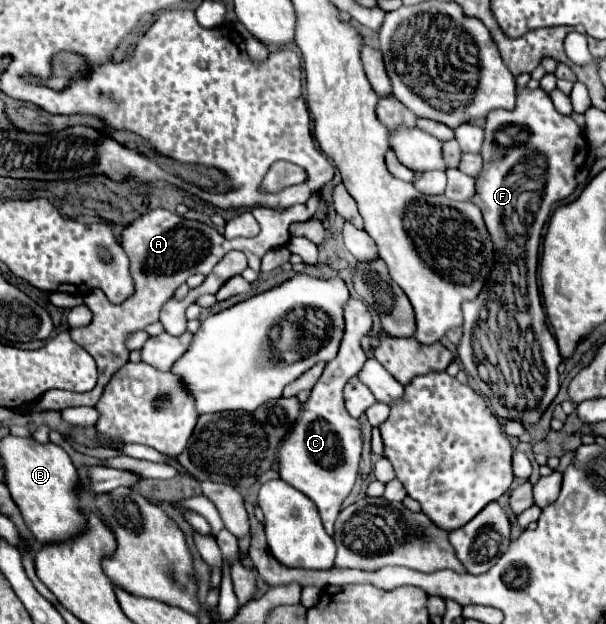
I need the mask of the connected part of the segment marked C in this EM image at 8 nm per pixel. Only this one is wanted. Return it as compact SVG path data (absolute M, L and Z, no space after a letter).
M349 300L345 308L345 334L341 340L341 348L335 360L327 362L323 376L311 390L311 398L305 402L301 418L295 422L291 436L287 436L279 448L279 474L281 478L309 496L319 508L323 526L329 534L333 534L335 520L341 512L343 500L353 490L353 484L359 474L361 462L361 424L351 418L345 400L343 388L353 378L359 368L363 368L367 354L361 348L361 338L371 334L373 318L363 300Z

